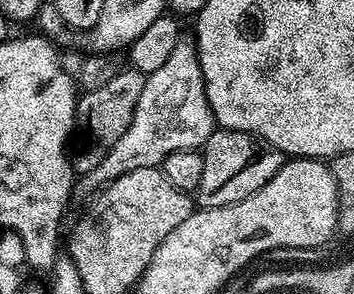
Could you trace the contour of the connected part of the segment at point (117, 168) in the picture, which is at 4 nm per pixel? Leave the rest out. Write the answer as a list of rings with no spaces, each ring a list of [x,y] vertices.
[[[181,38],[177,46],[173,46],[168,60],[147,74],[141,98],[137,98],[137,110],[133,110],[133,122],[129,122],[129,130],[125,130],[125,134],[113,142],[109,154],[105,154],[105,158],[101,158],[93,170],[78,177],[78,191],[80,188],[83,192],[94,194],[121,178],[121,174],[129,174],[129,170],[159,168],[163,160],[169,158],[169,154],[177,154],[177,150],[198,149],[211,137],[212,132],[207,129],[209,113],[211,107],[205,94],[205,80],[197,50],[190,39]]]

